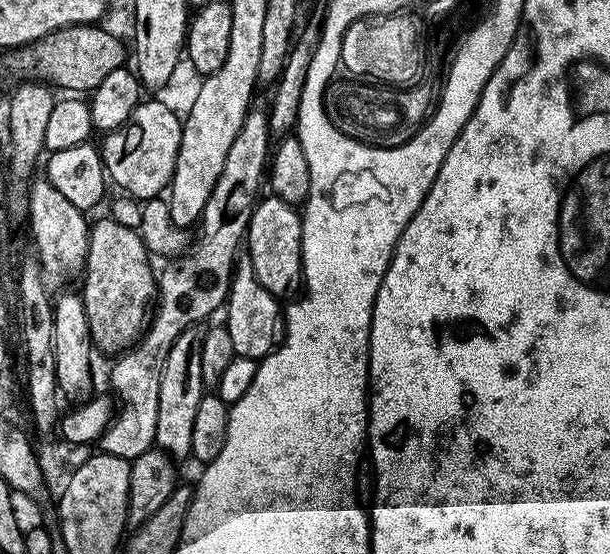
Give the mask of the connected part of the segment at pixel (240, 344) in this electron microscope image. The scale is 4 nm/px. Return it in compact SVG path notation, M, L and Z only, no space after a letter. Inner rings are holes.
M246 256L238 259L232 273L231 293L227 295L226 310L225 325L238 357L262 360L275 349L281 338L281 302L260 284L253 272L251 259Z

